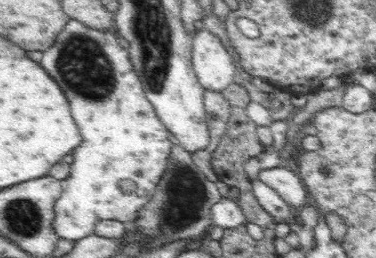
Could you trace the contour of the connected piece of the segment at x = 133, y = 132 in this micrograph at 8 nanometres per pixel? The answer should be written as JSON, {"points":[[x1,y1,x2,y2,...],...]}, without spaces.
{"points":[[69,19,57,35,55,44,43,51,41,66,69,98,73,118,83,136,81,146,73,152,71,176,63,180,62,193,53,206,53,230,59,238,77,241,93,235,95,227,102,220,122,223,135,220,138,210,150,201,157,183,166,171,173,146,169,141,169,130,157,117,153,105,145,96,128,50,119,45,117,38,115,30,97,30,78,20]]}

